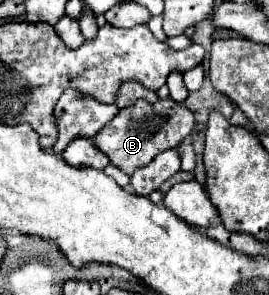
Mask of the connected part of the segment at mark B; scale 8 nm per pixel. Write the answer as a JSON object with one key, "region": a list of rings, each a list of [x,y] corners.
{"region":[[[140,98],[132,106],[122,108],[108,126],[98,130],[92,136],[94,146],[110,158],[110,164],[124,170],[128,176],[134,174],[136,168],[142,168],[158,154],[158,140],[184,140],[194,128],[194,116],[184,104],[176,104],[172,98],[156,100],[150,104]]]}

